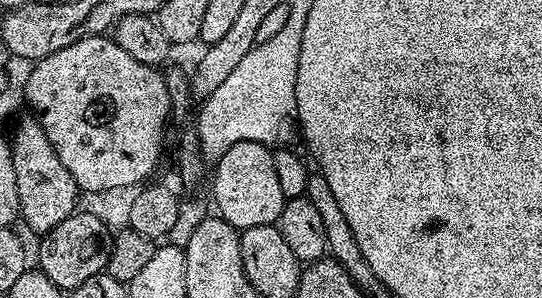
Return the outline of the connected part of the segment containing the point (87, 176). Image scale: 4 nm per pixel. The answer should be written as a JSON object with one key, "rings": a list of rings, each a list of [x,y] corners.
{"rings":[[[106,35],[81,38],[81,42],[73,42],[73,46],[65,46],[65,50],[57,50],[57,54],[49,54],[49,58],[34,61],[32,68],[35,69],[33,69],[32,72],[27,76],[27,100],[32,104],[33,107],[36,108],[36,110],[34,109],[34,111],[37,113],[38,122],[40,126],[42,126],[42,128],[45,130],[45,134],[49,138],[49,142],[51,143],[51,145],[53,146],[53,150],[57,154],[57,158],[61,158],[61,166],[65,166],[65,170],[69,170],[69,174],[73,178],[73,182],[79,189],[81,189],[84,193],[111,192],[114,190],[114,188],[131,188],[134,186],[134,184],[137,184],[136,186],[139,186],[144,182],[150,181],[152,179],[152,177],[150,178],[150,176],[154,172],[155,166],[159,162],[159,155],[161,155],[163,152],[163,131],[166,130],[167,120],[169,124],[169,117],[171,116],[171,99],[169,98],[167,87],[165,86],[165,82],[163,81],[164,73],[162,71],[150,68],[148,64],[137,62],[137,58],[133,58],[125,50],[121,50],[121,46],[117,46],[114,39],[108,38]]]}

